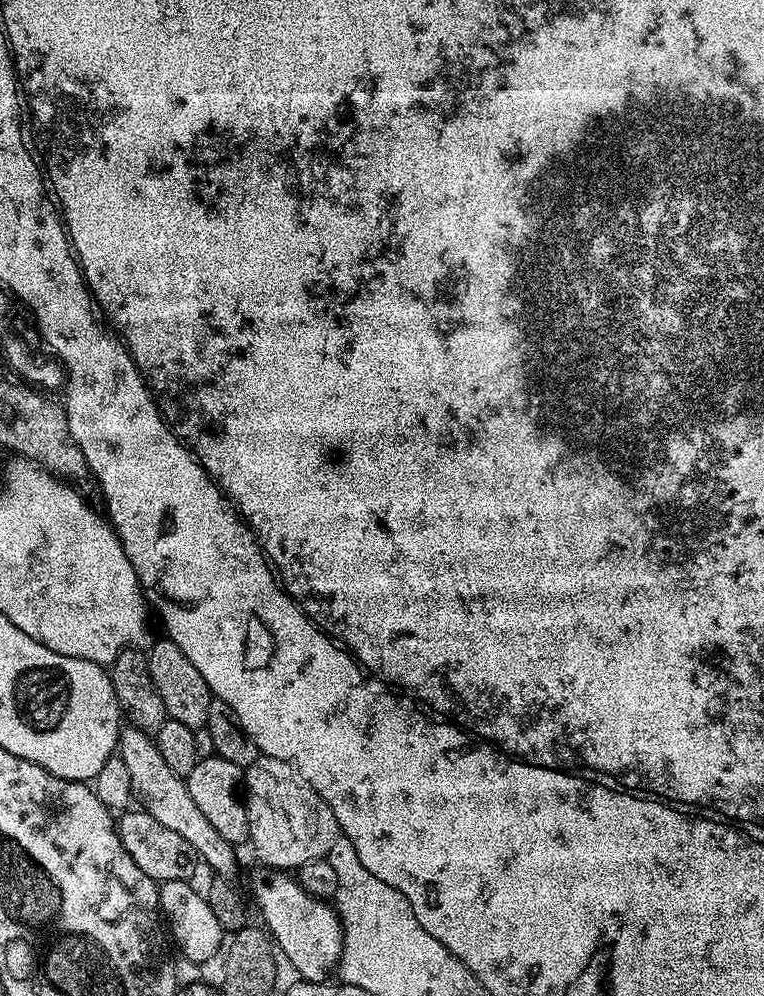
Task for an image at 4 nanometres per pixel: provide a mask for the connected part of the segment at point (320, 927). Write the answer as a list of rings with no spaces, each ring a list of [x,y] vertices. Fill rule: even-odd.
[[[267,866],[257,867],[252,876],[252,896],[264,915],[263,923],[267,932],[275,941],[279,955],[292,963],[295,974],[302,980],[327,980],[337,971],[340,958],[344,955],[344,925],[340,922],[340,915],[329,901],[320,900],[312,896],[300,885],[295,875],[278,868]]]

